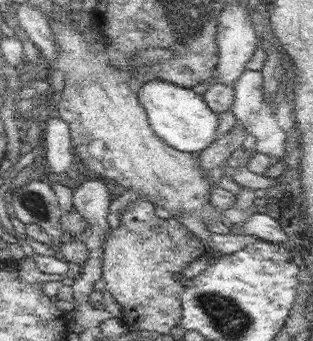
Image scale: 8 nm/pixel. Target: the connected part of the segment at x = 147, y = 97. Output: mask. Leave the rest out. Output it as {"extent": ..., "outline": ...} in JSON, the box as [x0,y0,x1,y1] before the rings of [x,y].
{"extent":[135,80,220,154],"outline":[[[150,80],[146,85],[136,87],[135,91],[137,100],[146,111],[150,126],[172,148],[199,154],[218,137],[220,114],[210,109],[203,100],[203,96],[199,96],[194,90],[164,82],[164,80]]]}

